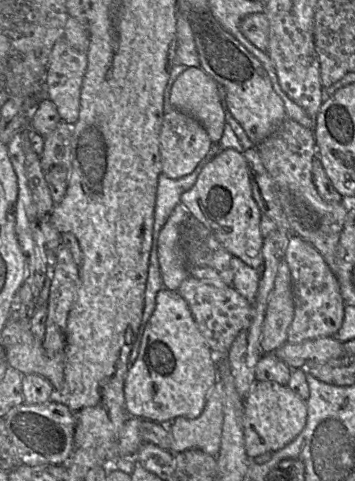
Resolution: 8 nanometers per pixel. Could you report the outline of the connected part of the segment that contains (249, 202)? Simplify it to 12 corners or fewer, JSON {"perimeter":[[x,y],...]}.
{"perimeter":[[223,149],[181,204],[233,256],[262,263],[244,155]]}

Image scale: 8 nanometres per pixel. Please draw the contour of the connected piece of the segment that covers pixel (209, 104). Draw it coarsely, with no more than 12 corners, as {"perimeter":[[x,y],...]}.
{"perimeter":[[201,67],[173,83],[174,108],[213,143],[226,123],[217,82]]}

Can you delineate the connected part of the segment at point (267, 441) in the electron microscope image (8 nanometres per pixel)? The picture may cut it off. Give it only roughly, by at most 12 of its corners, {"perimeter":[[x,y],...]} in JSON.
{"perimeter":[[256,381],[244,400],[249,458],[304,429],[307,405],[287,385]]}

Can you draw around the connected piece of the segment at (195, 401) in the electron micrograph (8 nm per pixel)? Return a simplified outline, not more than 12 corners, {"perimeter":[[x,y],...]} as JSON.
{"perimeter":[[161,289],[125,377],[128,415],[198,418],[215,354]]}

